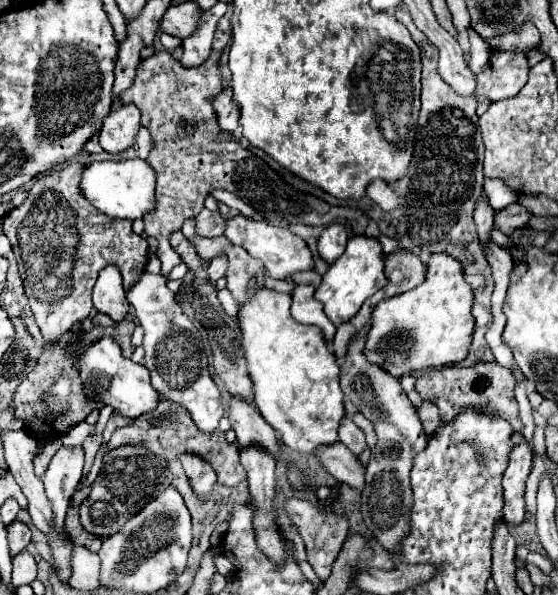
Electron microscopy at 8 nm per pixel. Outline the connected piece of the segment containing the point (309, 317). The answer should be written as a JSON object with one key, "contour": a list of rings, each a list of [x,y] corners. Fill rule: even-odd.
{"contour":[[[298,285],[292,291],[292,317],[298,323],[316,325],[322,331],[322,337],[326,339],[326,343],[332,343],[336,327],[324,315],[320,301],[314,299],[314,287],[312,285]]]}

